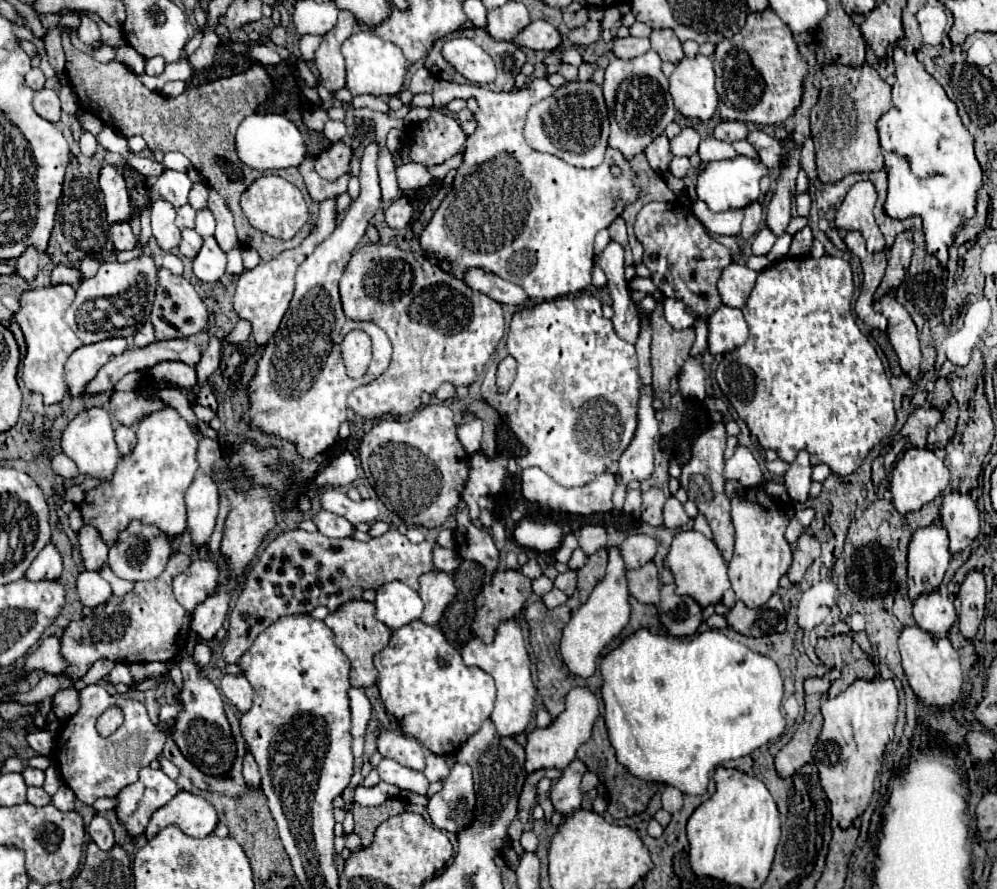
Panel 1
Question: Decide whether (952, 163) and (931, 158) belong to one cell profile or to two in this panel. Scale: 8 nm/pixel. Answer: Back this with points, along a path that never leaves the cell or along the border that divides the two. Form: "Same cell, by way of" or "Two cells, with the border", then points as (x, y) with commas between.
Same cell, by way of (942, 163)

